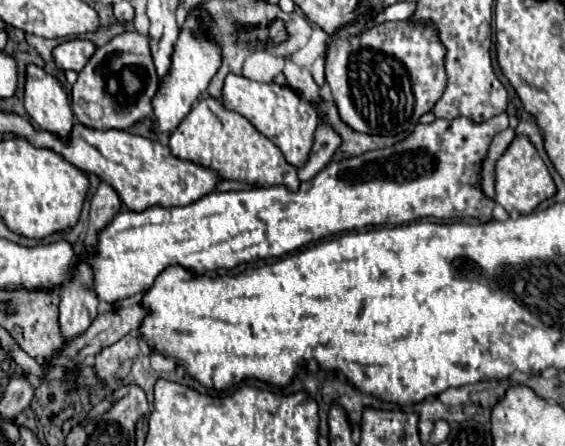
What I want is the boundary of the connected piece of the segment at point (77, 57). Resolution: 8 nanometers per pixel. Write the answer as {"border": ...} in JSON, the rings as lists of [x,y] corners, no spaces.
{"border":[[[72,39],[72,41],[66,41],[66,43],[58,45],[52,51],[52,55],[56,59],[56,65],[62,67],[64,71],[68,71],[68,69],[80,71],[90,61],[94,51],[96,51],[96,45],[92,41],[88,41],[88,39]]]}

